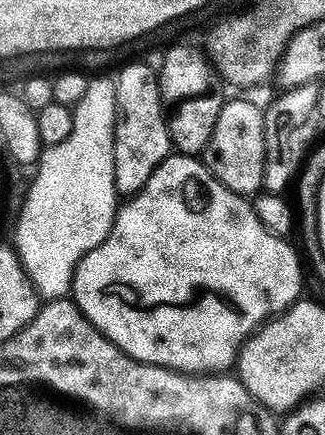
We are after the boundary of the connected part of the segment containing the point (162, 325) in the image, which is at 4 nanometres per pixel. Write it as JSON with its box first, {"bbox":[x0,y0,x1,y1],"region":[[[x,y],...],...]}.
{"bbox":[72,156,301,374],"region":[[[170,156],[160,168],[147,180],[147,188],[132,195],[129,202],[117,211],[117,219],[113,230],[99,248],[92,250],[82,262],[77,265],[77,274],[73,277],[72,301],[85,313],[85,318],[103,336],[107,336],[127,356],[152,366],[162,366],[175,370],[179,374],[224,374],[232,371],[237,365],[237,357],[245,343],[265,325],[266,322],[283,314],[299,301],[301,294],[301,262],[297,254],[288,246],[284,238],[273,235],[260,222],[254,207],[235,192],[231,192],[213,173],[206,168],[204,161],[193,156]]]}

